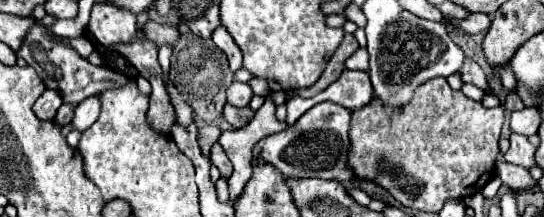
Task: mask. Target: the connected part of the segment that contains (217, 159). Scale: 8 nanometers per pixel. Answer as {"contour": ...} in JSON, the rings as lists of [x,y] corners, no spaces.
{"contour":[[[218,142],[210,148],[210,162],[220,170],[222,176],[230,176],[232,174],[232,164],[230,164],[228,156],[224,154],[224,150],[222,150],[222,146]]]}

